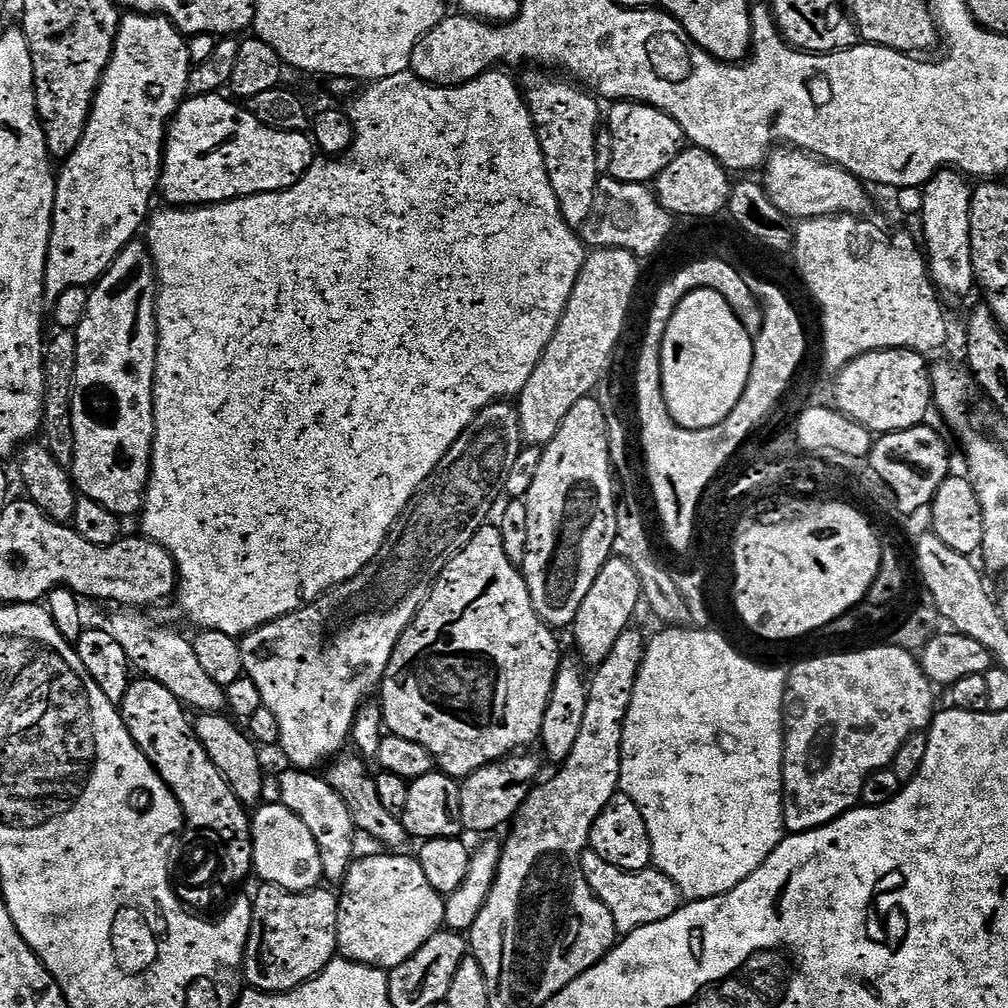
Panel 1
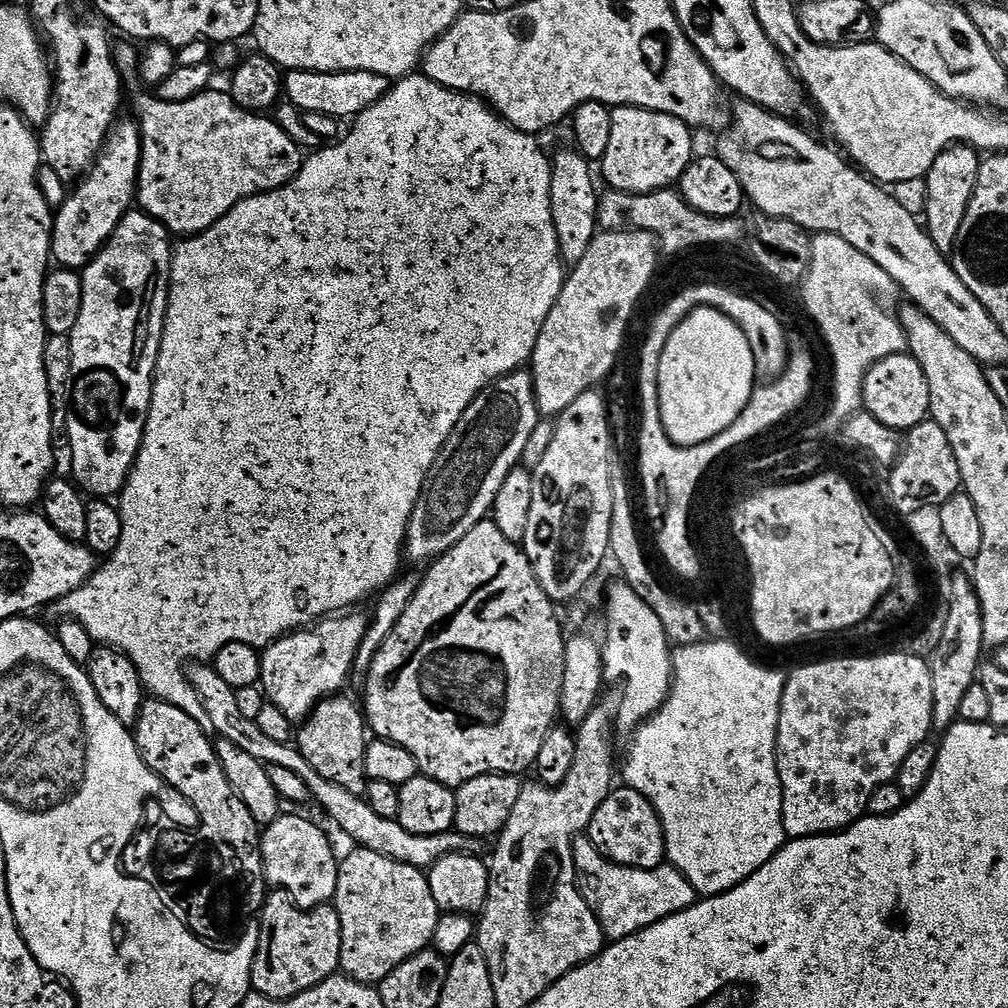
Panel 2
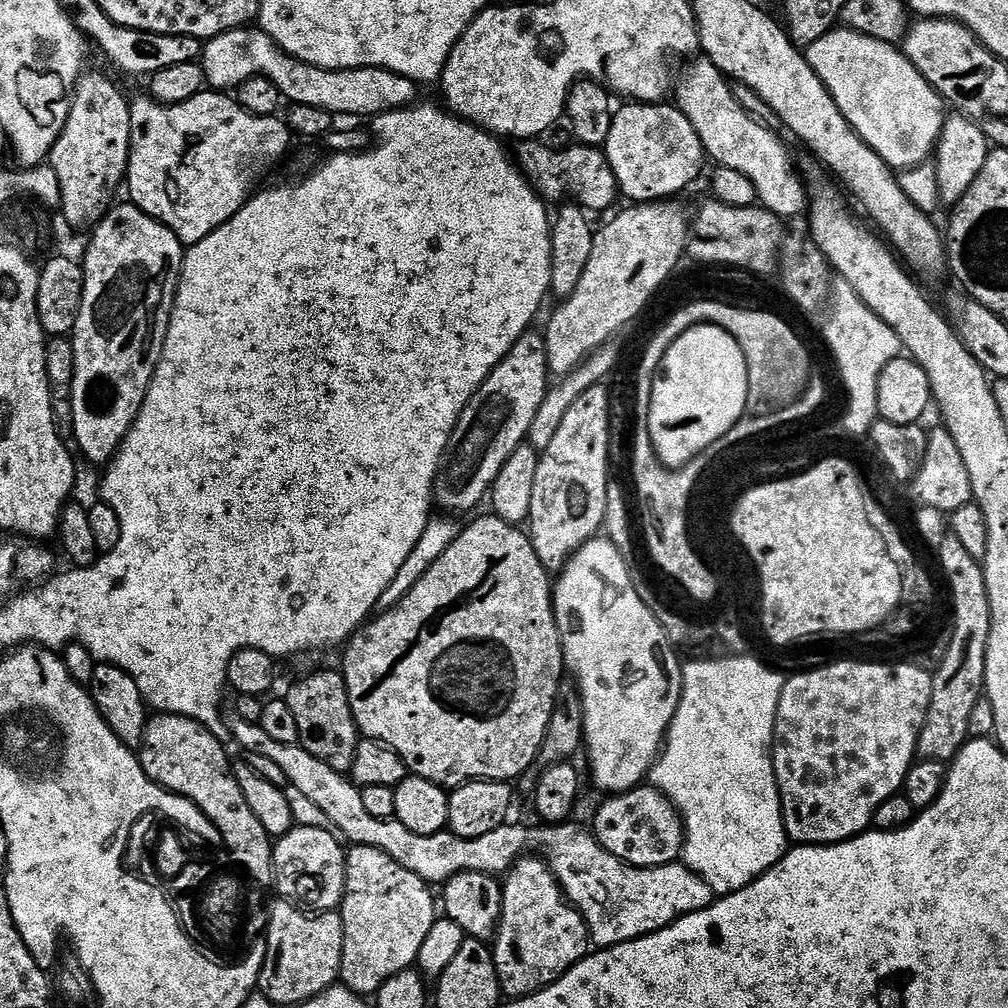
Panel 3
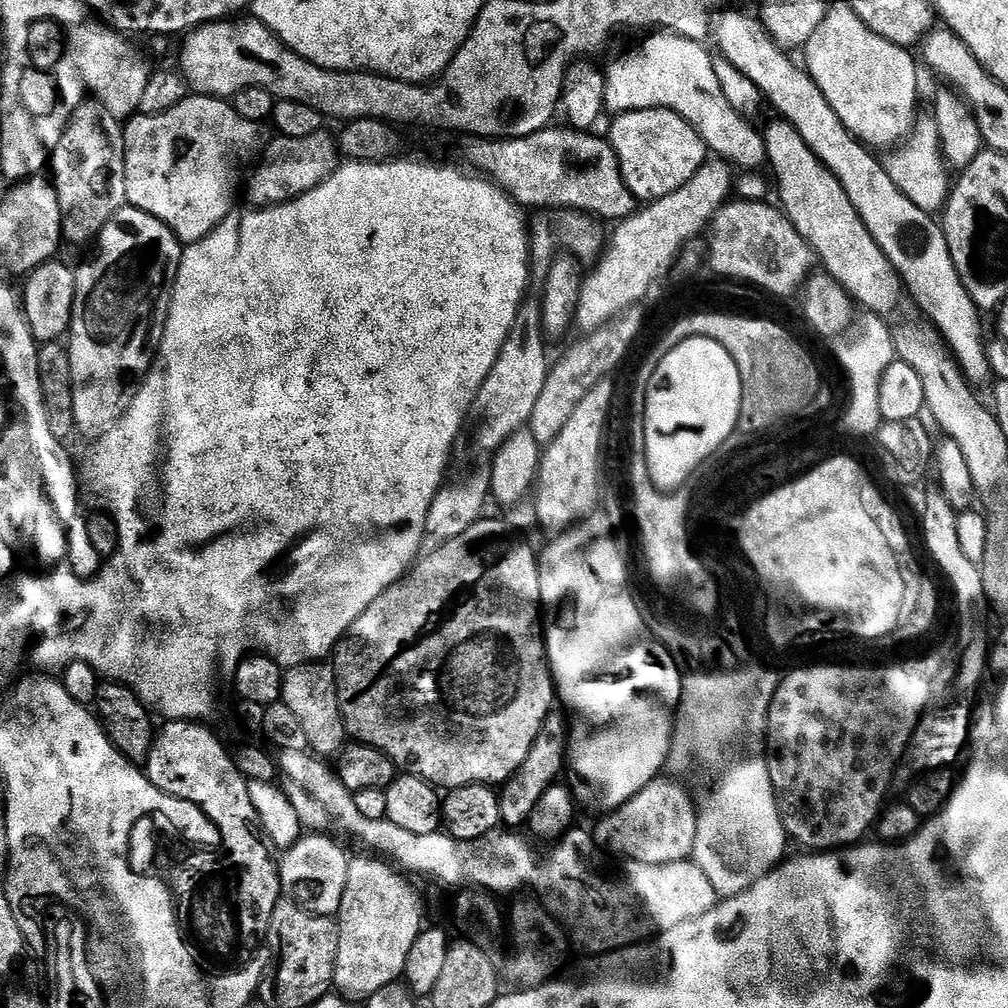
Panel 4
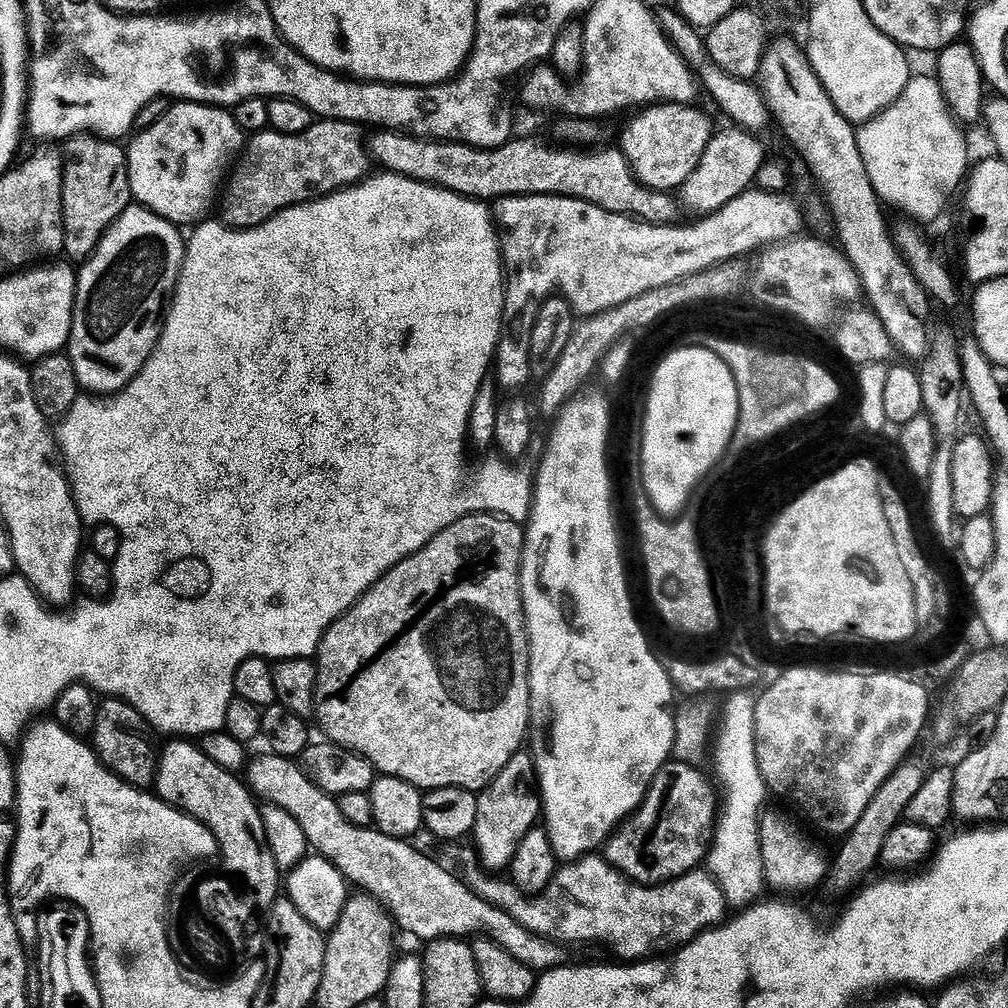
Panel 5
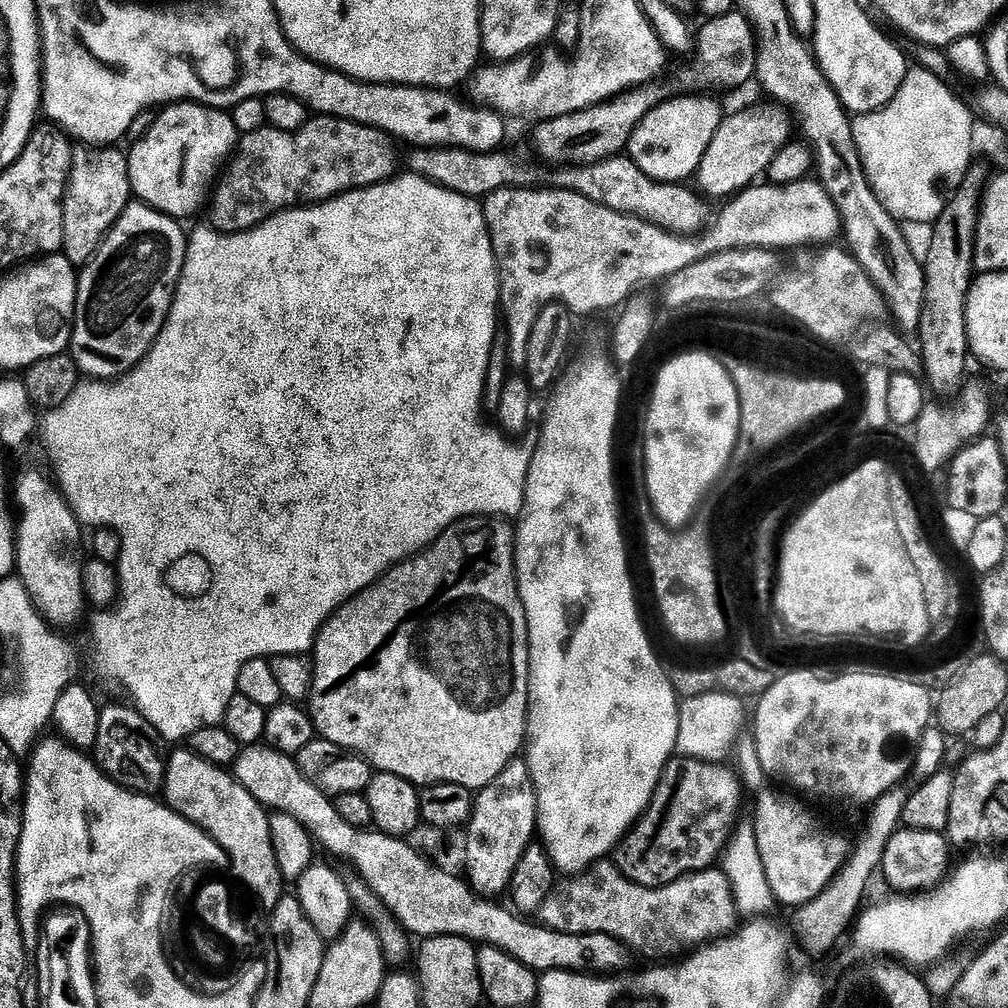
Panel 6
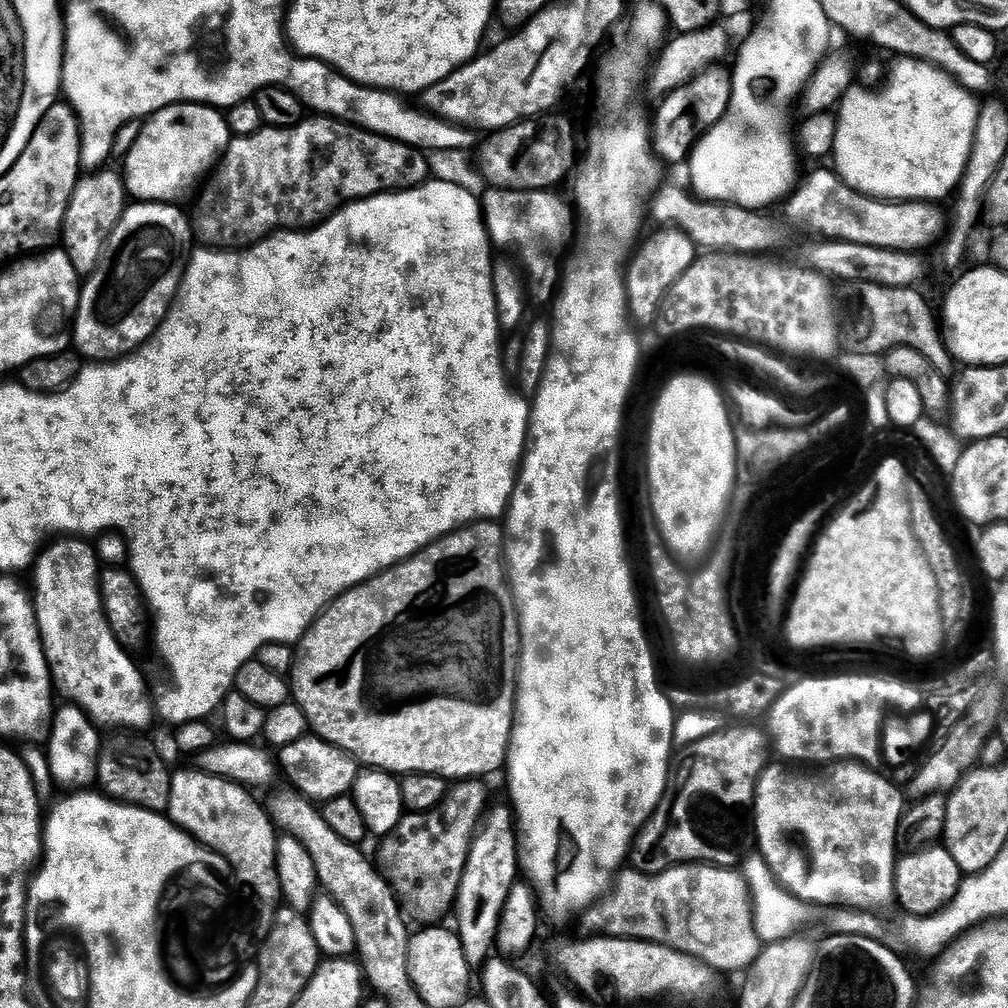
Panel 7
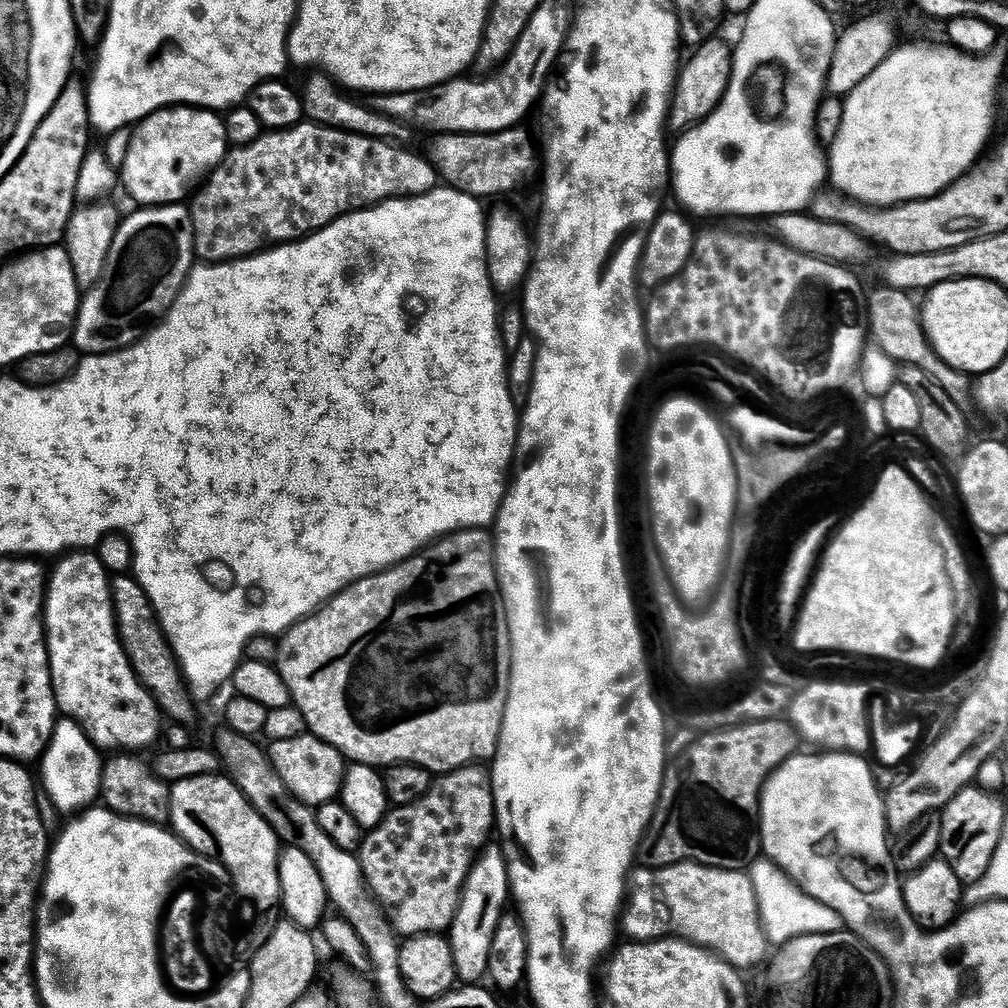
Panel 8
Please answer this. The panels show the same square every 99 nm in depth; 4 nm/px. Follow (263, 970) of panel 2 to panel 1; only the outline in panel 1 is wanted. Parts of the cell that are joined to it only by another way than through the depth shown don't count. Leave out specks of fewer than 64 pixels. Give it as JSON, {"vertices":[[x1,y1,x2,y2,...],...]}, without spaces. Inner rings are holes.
{"vertices":[[261,883,259,887,256,896,251,897,252,925,244,951,242,976,247,987,258,992,293,992,307,980,313,980,327,964,337,959,336,927,340,902,337,893,327,892,324,886,311,892,291,892,268,883]]}

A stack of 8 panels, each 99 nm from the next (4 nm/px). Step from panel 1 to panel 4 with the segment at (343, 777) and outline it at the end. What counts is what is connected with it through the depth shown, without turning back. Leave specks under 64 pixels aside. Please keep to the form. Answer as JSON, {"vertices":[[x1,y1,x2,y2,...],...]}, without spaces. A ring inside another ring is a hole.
{"vertices":[[331,663,299,664,284,671,281,703,290,707,306,733,309,749,321,758,333,757,346,743,344,720,336,698,336,672]]}

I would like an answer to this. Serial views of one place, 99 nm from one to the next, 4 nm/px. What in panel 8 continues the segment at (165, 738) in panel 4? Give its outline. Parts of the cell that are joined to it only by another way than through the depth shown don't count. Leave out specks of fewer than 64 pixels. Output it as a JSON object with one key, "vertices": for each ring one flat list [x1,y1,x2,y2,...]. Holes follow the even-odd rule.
{"vertices":[[224,774,199,776,171,785,170,791,172,793,172,819,170,824,176,835,193,852,198,852,201,856,222,854,222,862,228,863,229,870,236,872,237,886,246,884,246,894,254,897,254,902,264,904,264,908,268,908,268,904,280,902,282,841,276,835,276,831,264,821,262,814,258,814,258,810,254,810,251,802,240,793,240,787,235,780]]}

